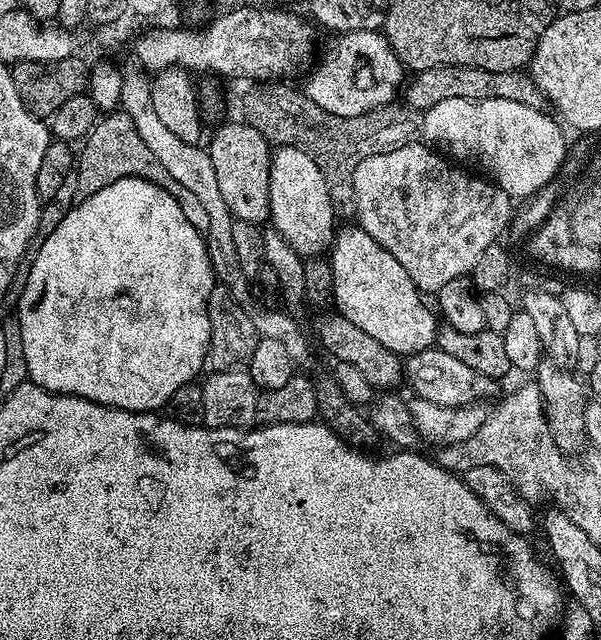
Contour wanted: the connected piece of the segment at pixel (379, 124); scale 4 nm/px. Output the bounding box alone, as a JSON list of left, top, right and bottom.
[278,102,407,204]

